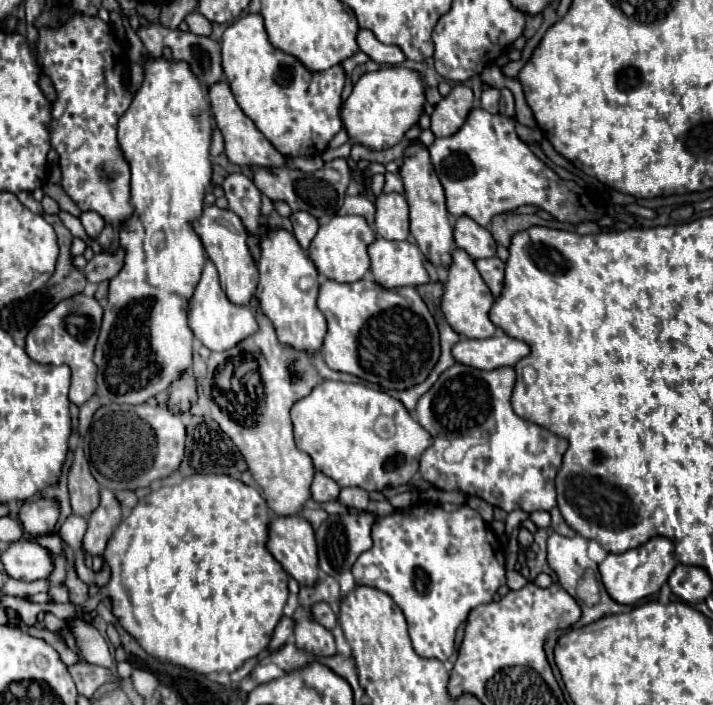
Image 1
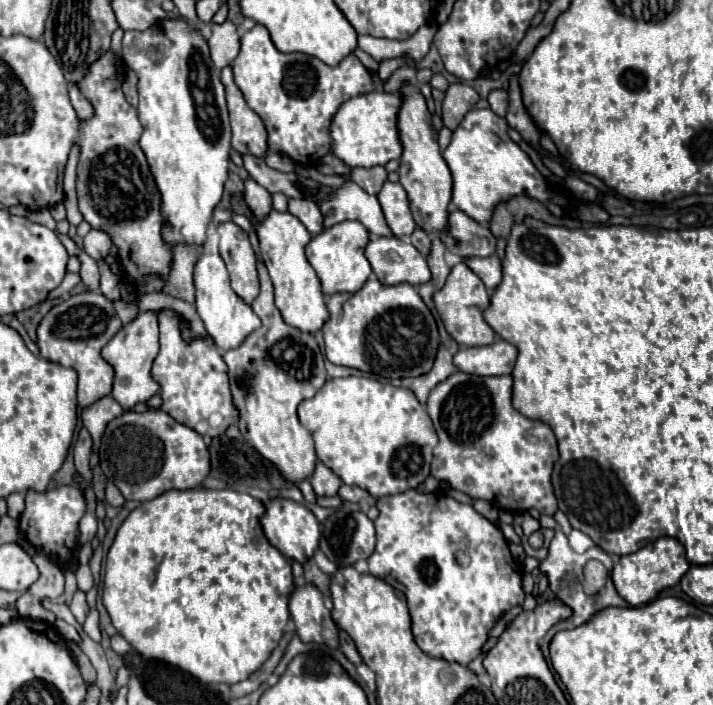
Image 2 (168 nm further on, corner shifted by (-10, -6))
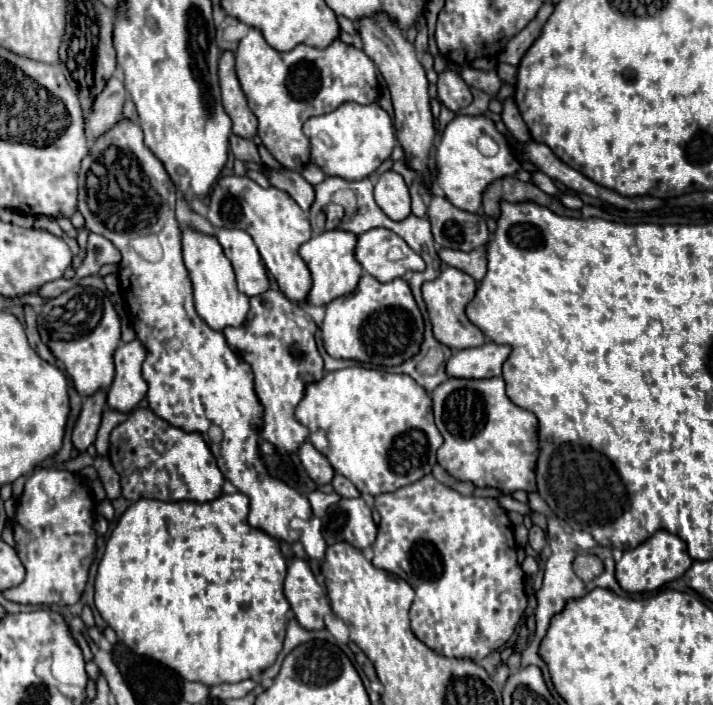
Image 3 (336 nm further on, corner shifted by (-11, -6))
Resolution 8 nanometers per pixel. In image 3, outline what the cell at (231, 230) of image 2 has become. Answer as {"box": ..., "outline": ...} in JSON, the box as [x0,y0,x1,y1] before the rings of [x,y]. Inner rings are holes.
{"box":[218,230,270,296],"outline":[[[226,230],[218,232],[218,240],[224,248],[224,254],[234,266],[238,290],[246,296],[258,296],[270,288],[266,268],[260,260],[260,252],[244,230]]]}

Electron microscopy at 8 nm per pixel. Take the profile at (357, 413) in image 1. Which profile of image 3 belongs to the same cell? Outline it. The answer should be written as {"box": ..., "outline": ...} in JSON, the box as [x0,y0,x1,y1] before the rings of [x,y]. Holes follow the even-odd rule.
{"box":[296,366,442,496],"outline":[[[350,366],[326,374],[306,388],[296,418],[310,430],[310,442],[362,494],[378,496],[418,482],[436,464],[442,434],[432,414],[432,398],[404,374]]]}

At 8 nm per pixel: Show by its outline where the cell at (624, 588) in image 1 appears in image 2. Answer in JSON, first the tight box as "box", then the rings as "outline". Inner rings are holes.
{"box":[611,536,689,606],"outline":[[[665,536],[633,554],[621,556],[611,570],[611,580],[623,600],[627,600],[631,606],[641,606],[655,600],[659,592],[663,592],[665,588],[675,586],[687,570],[689,562],[685,558],[685,548],[681,546],[679,540]]]}

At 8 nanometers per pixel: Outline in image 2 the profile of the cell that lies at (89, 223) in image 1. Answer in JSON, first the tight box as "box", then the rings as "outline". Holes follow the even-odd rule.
{"box":[83,230,111,260],"outline":[[[91,230],[91,232],[83,238],[83,250],[85,250],[91,258],[95,258],[95,260],[107,256],[107,254],[109,254],[109,248],[111,248],[111,238],[109,238],[107,232],[103,232],[103,230]]]}

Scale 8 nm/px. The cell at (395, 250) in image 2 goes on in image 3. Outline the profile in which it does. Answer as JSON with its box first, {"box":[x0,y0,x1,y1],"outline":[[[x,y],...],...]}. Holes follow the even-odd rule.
{"box":[354,228,424,282],"outline":[[[372,228],[360,234],[354,252],[362,268],[380,282],[424,270],[424,260],[388,228]]]}

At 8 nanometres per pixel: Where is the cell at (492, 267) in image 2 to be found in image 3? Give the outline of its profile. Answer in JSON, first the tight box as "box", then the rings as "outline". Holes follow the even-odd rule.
{"box":[438,248,486,282],"outline":[[[442,248],[442,250],[438,250],[438,256],[444,264],[470,274],[476,282],[480,282],[486,274],[486,252],[484,252],[484,248],[474,248],[472,252]]]}

